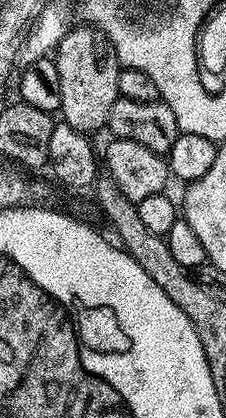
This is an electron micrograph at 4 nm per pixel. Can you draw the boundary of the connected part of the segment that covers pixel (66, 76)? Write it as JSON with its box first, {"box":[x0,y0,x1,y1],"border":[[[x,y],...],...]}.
{"box":[54,30,122,134],"border":[[[70,30],[60,39],[59,48],[55,49],[54,61],[61,86],[61,106],[59,115],[63,123],[74,126],[74,130],[85,134],[93,134],[103,129],[110,118],[110,110],[114,102],[120,99],[118,78],[122,71],[115,55],[100,49],[101,41],[95,31]]]}

